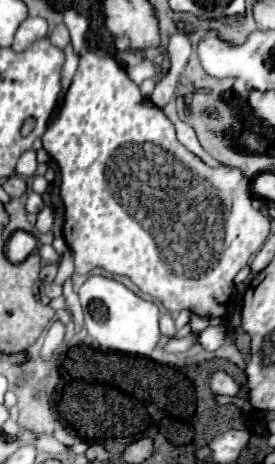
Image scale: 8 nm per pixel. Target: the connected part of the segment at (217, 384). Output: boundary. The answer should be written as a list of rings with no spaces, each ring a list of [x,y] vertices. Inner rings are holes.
[[[216,371],[212,375],[212,385],[210,385],[212,393],[222,393],[222,395],[228,395],[228,397],[236,396],[242,389],[230,375],[226,375],[224,371]]]

